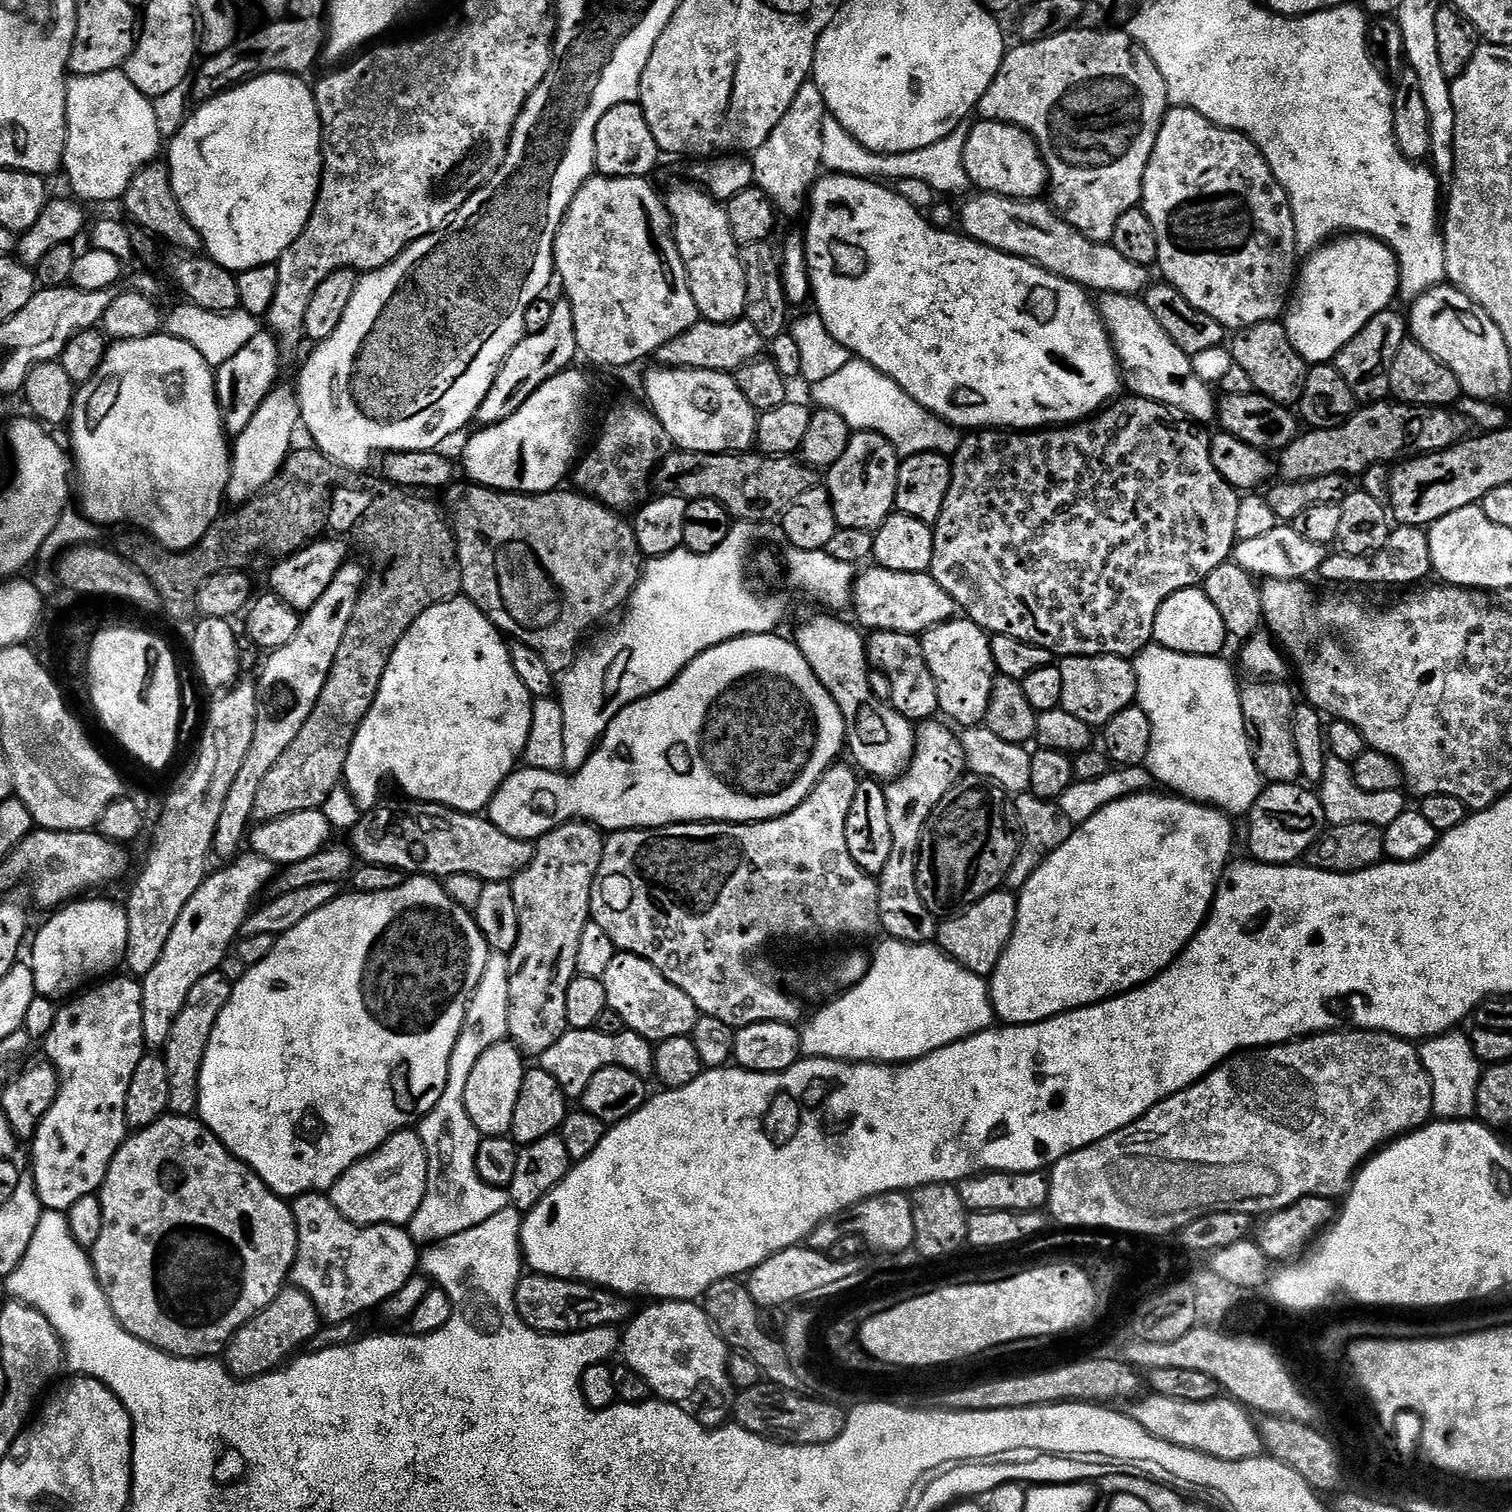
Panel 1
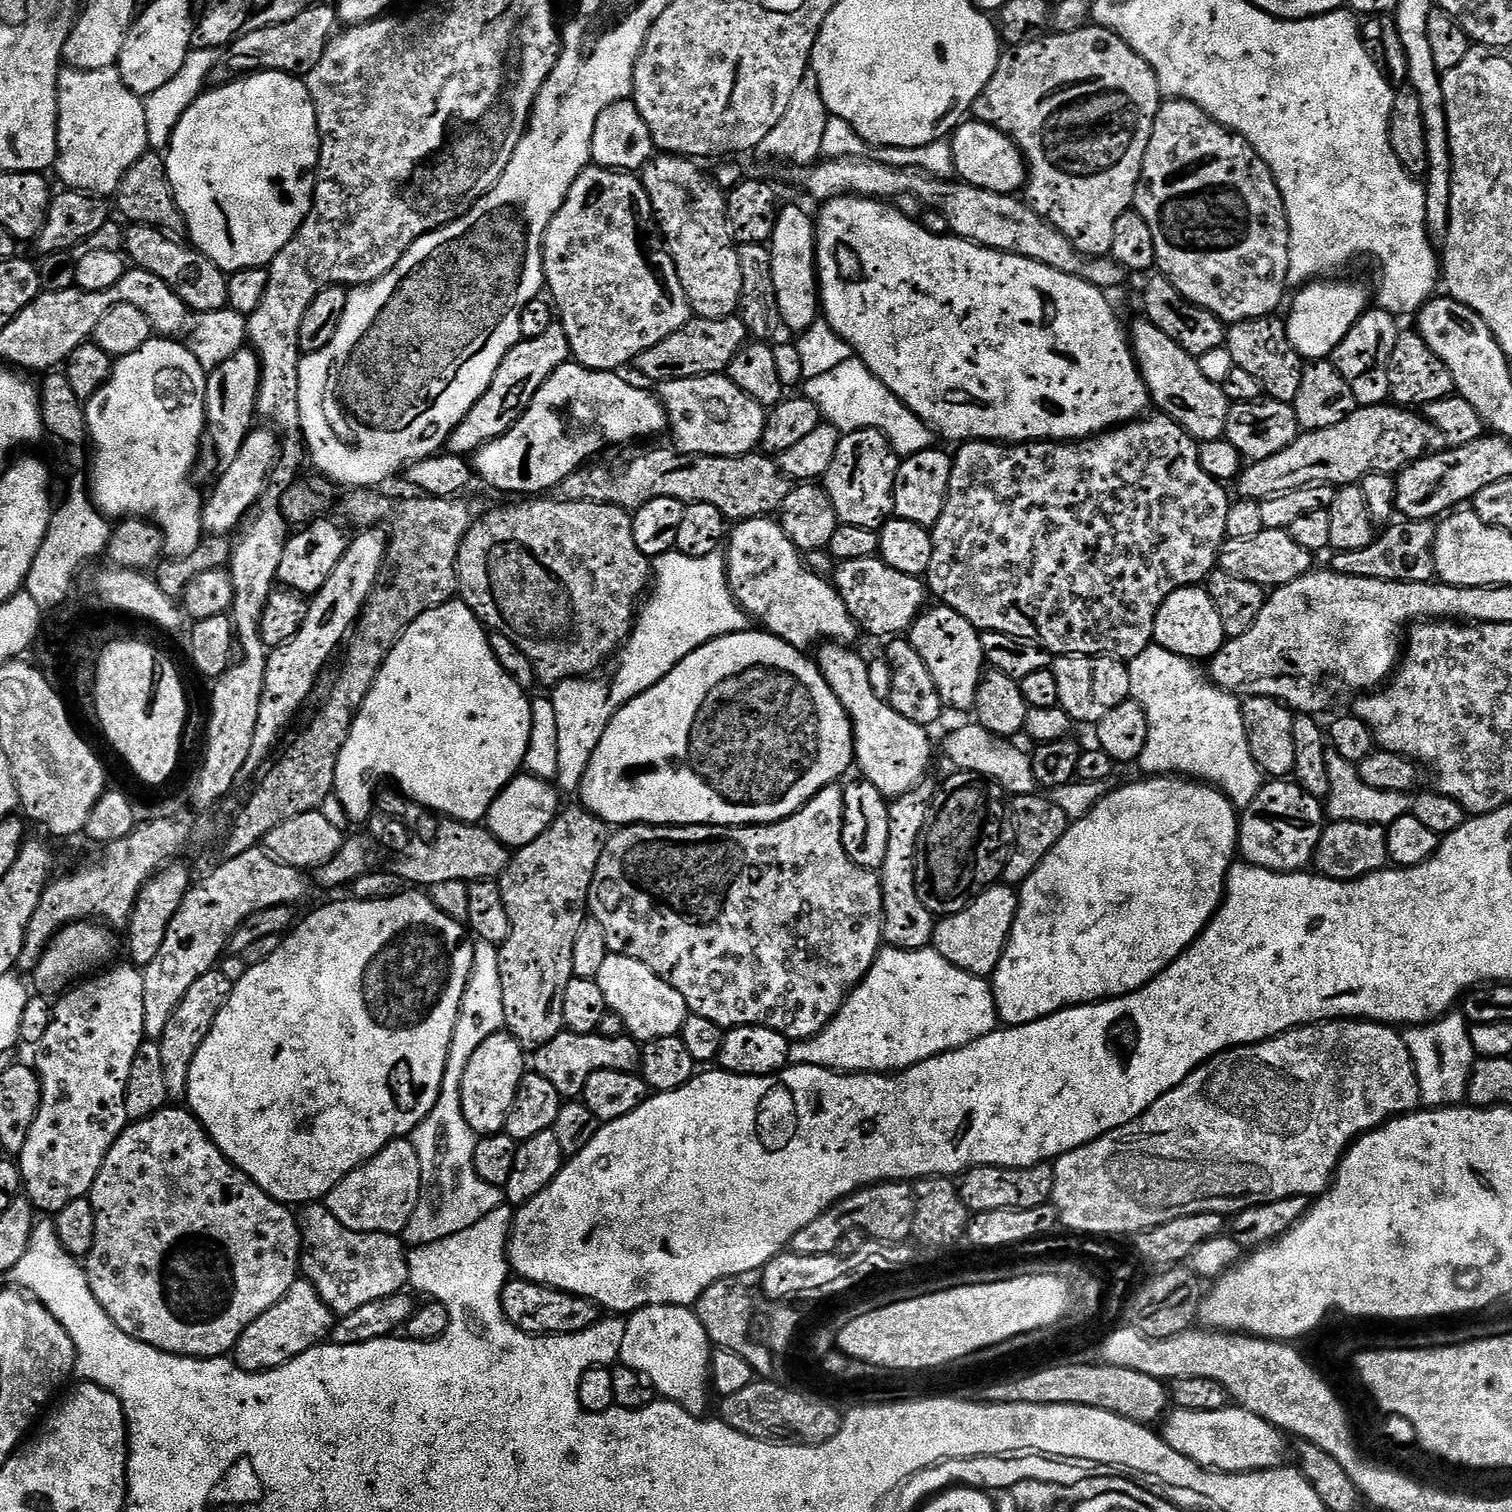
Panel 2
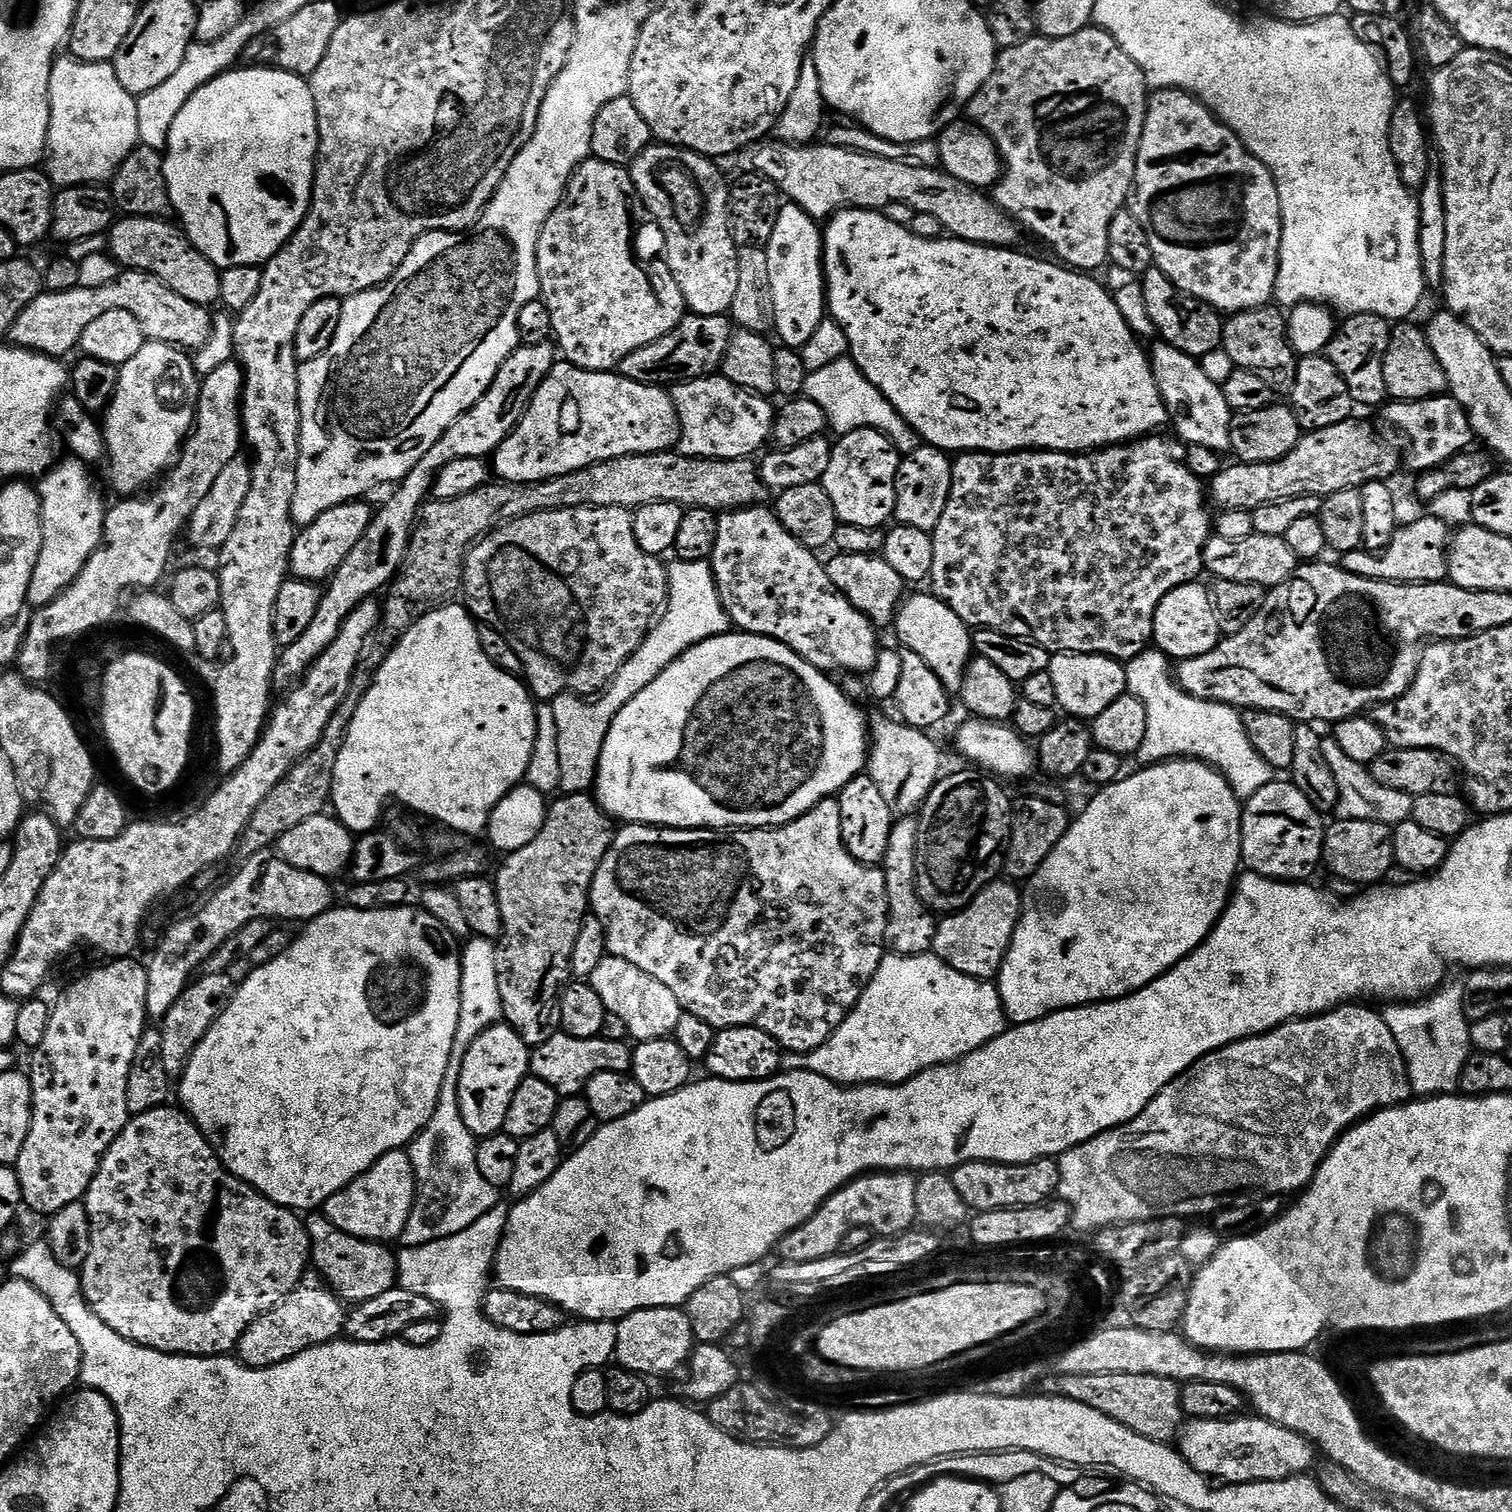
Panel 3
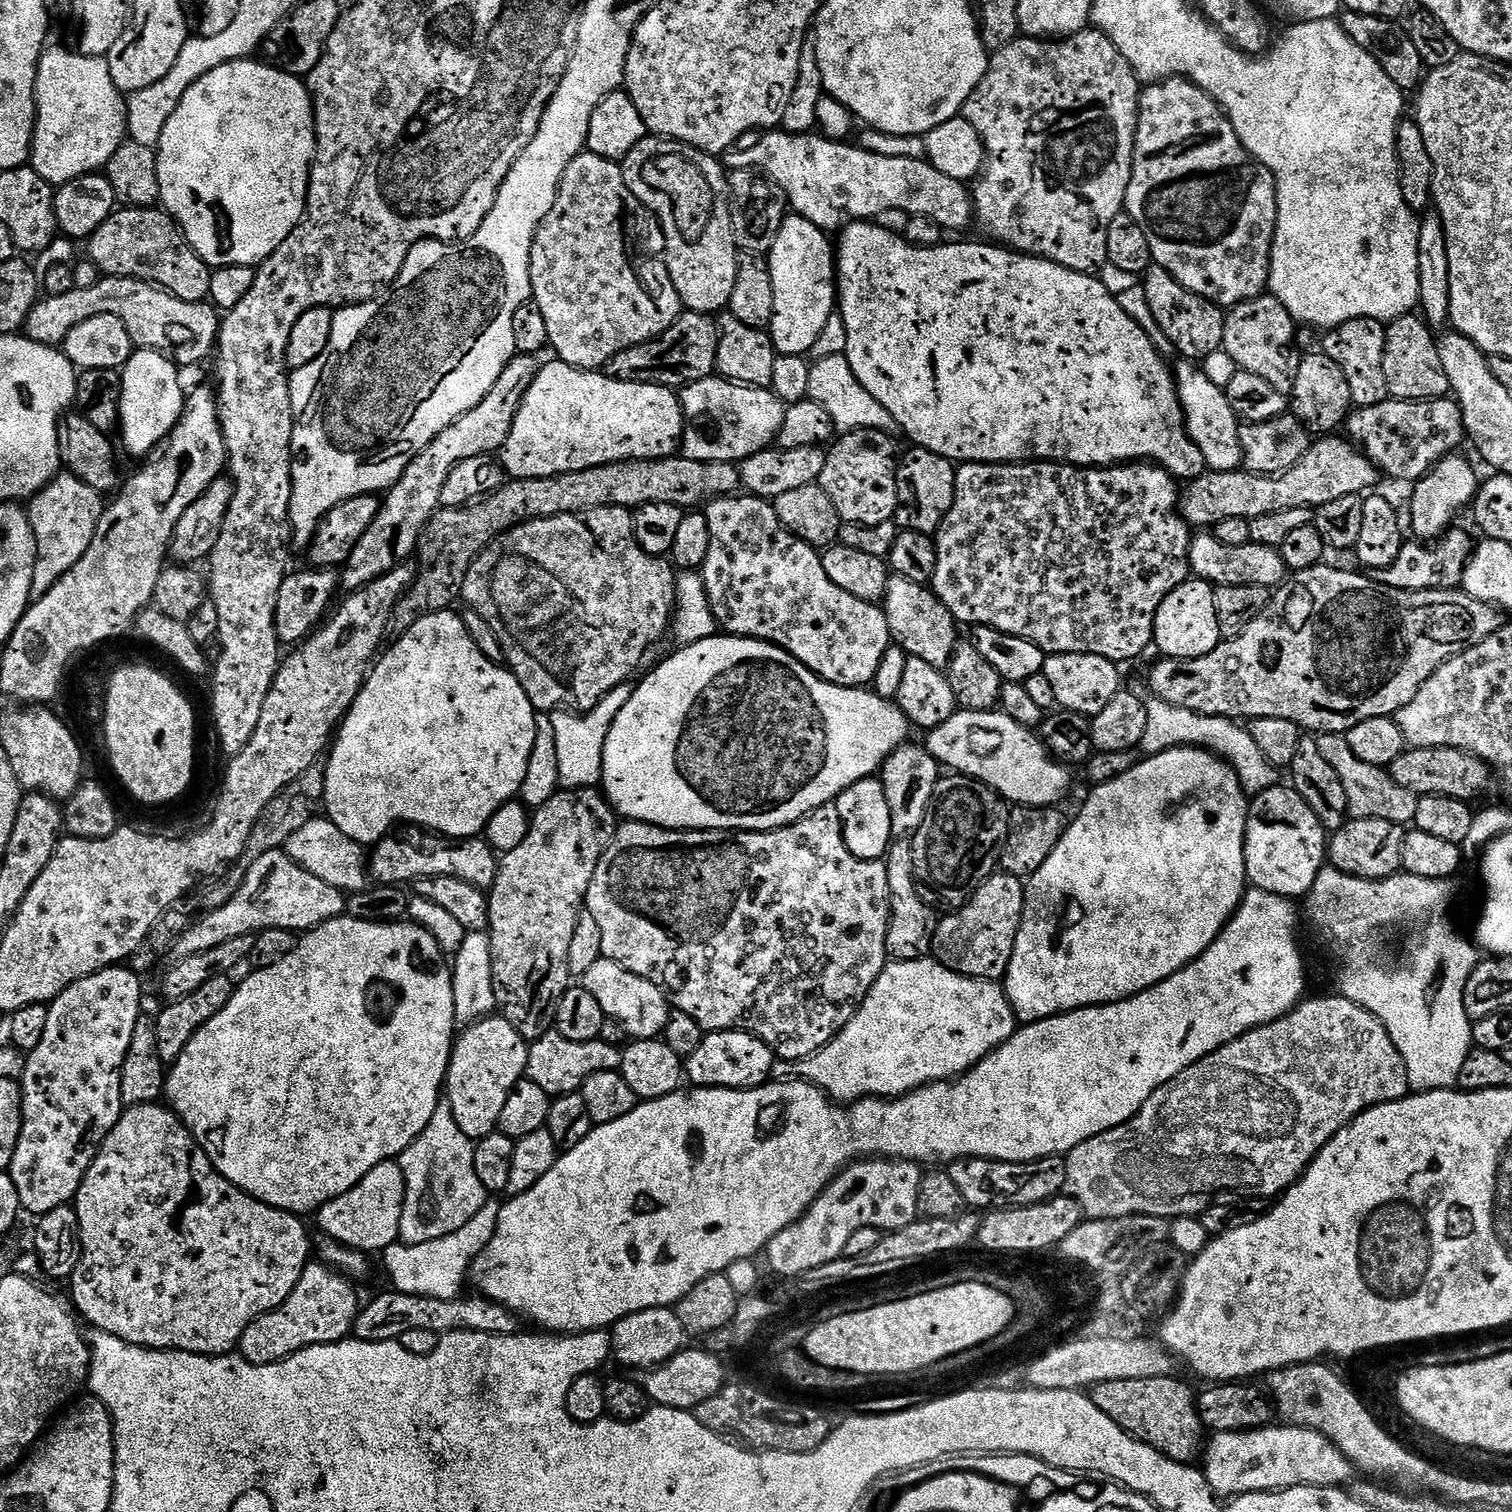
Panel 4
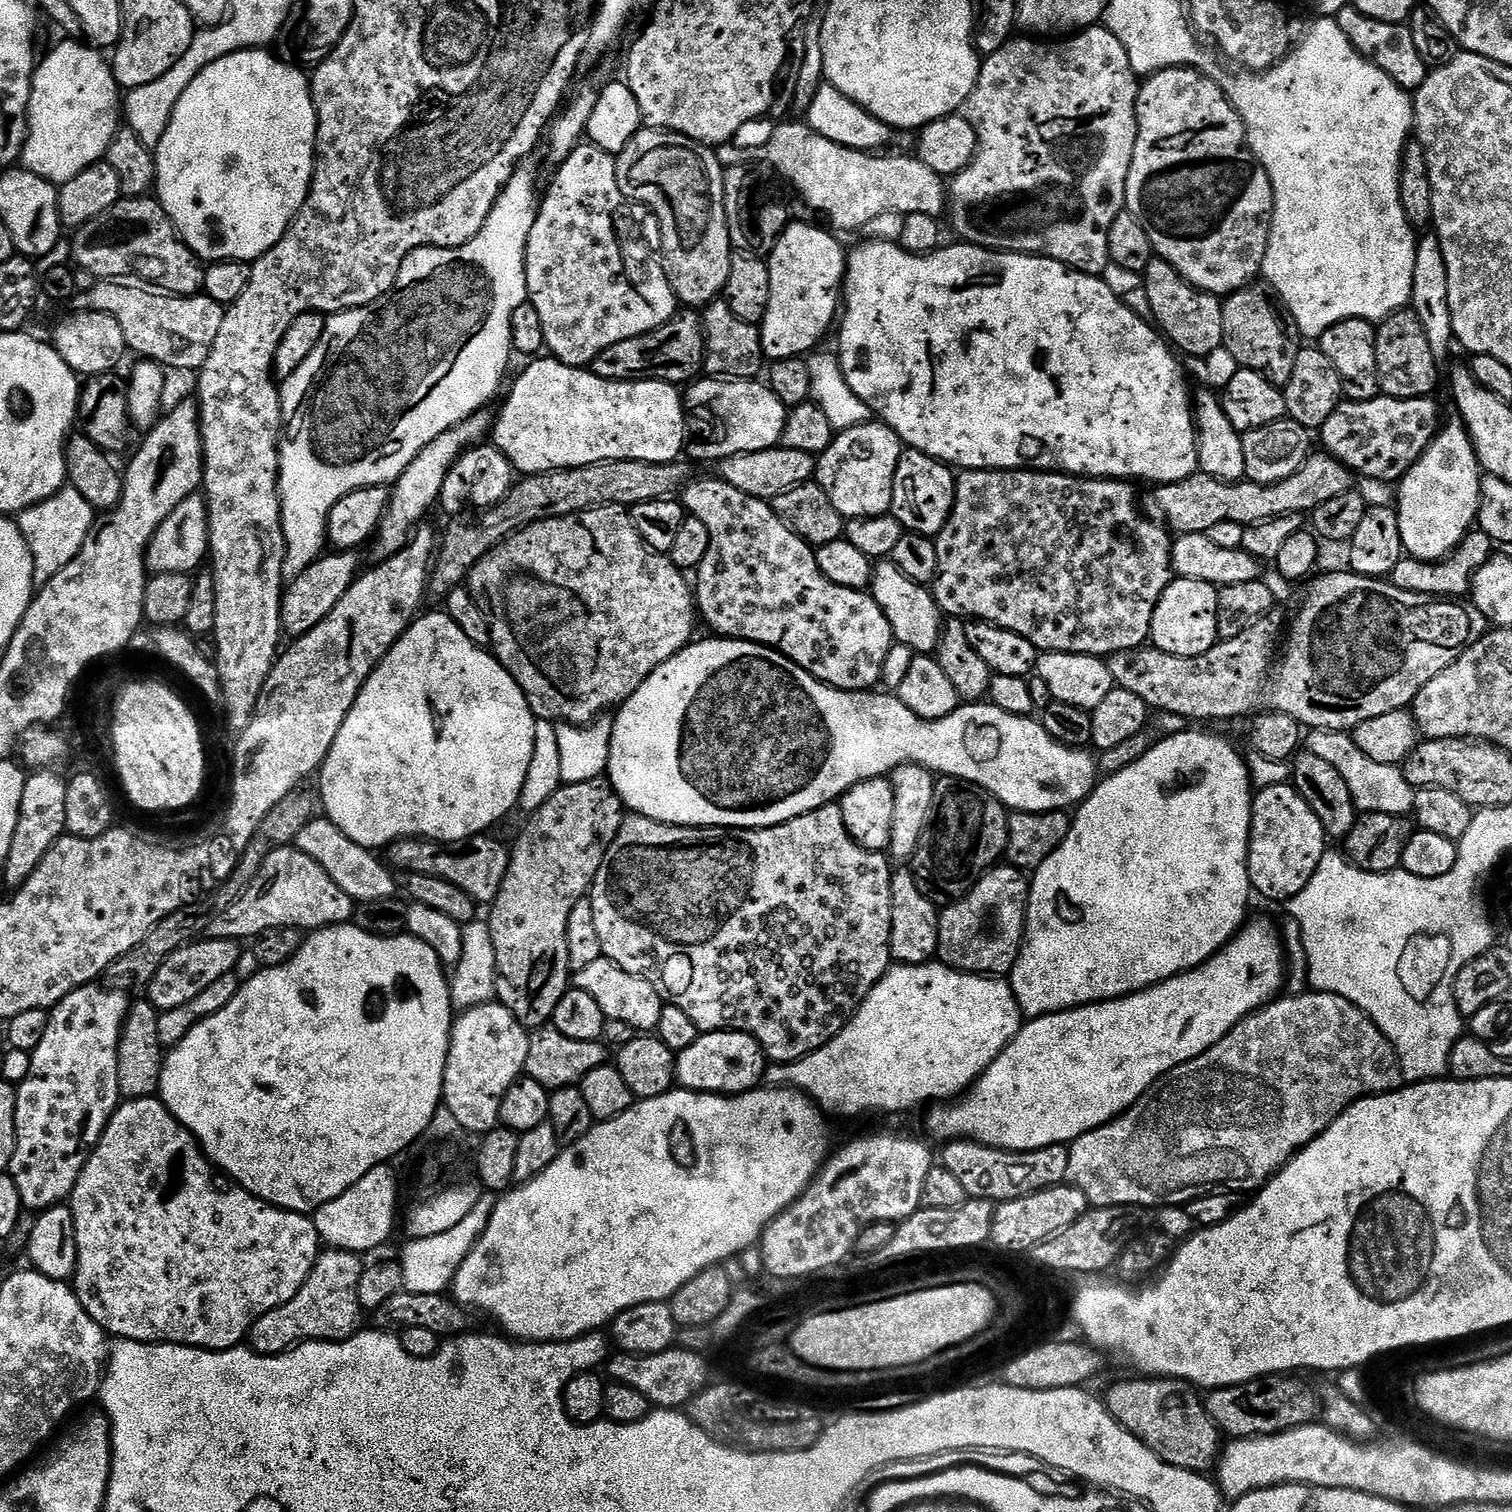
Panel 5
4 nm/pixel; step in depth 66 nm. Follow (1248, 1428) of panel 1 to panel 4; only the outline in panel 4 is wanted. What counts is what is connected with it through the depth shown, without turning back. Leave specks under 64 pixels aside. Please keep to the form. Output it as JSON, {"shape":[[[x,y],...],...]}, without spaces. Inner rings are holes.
{"shape":[[[1276,1427],[1211,1433],[1212,1441],[1207,1441],[1202,1452],[1202,1471],[1217,1497],[1235,1498],[1247,1492],[1275,1492],[1298,1486],[1339,1488],[1353,1479],[1354,1465],[1323,1434],[1313,1428]]]}

